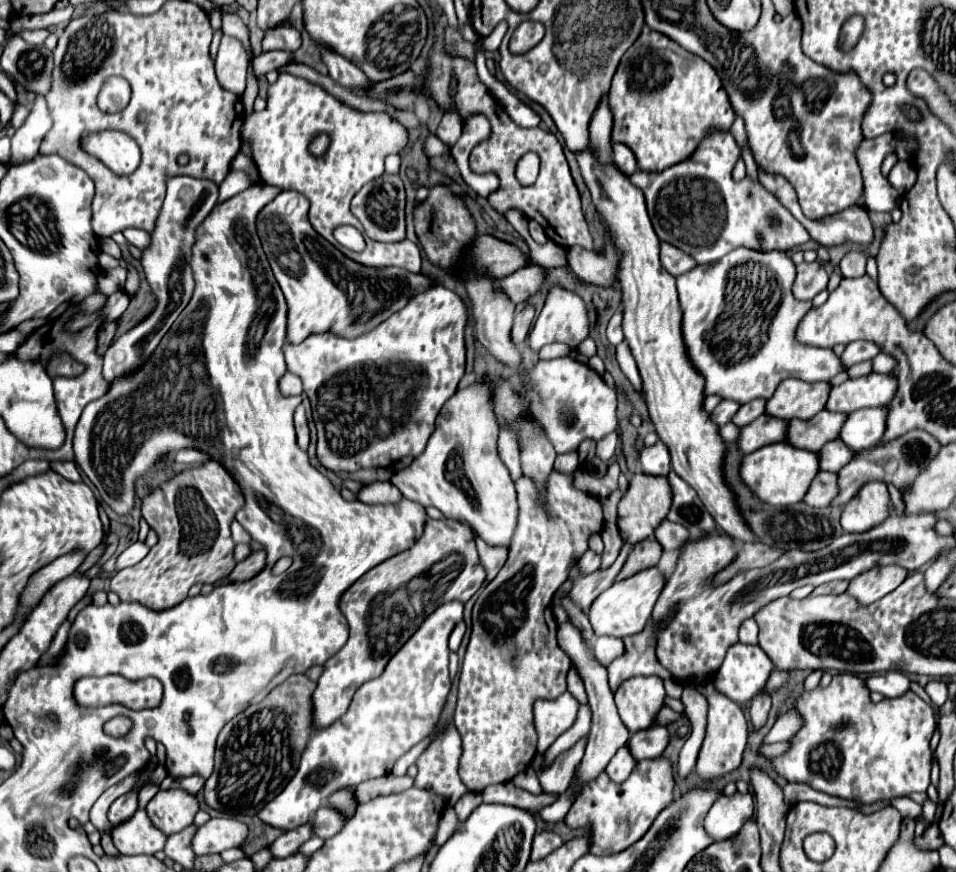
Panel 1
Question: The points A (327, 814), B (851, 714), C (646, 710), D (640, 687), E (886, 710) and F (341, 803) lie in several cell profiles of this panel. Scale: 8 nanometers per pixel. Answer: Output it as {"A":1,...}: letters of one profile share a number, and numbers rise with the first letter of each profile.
{"A":1,"B":2,"C":3,"D":3,"E":2,"F":4}

